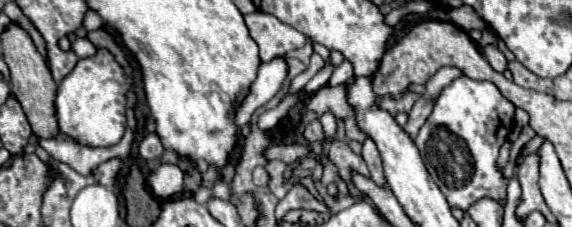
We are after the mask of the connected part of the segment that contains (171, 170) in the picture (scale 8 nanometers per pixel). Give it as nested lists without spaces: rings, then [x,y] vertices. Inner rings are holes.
[[[161,165],[151,171],[149,187],[157,199],[165,199],[165,195],[177,195],[183,191],[183,171],[177,165]]]

